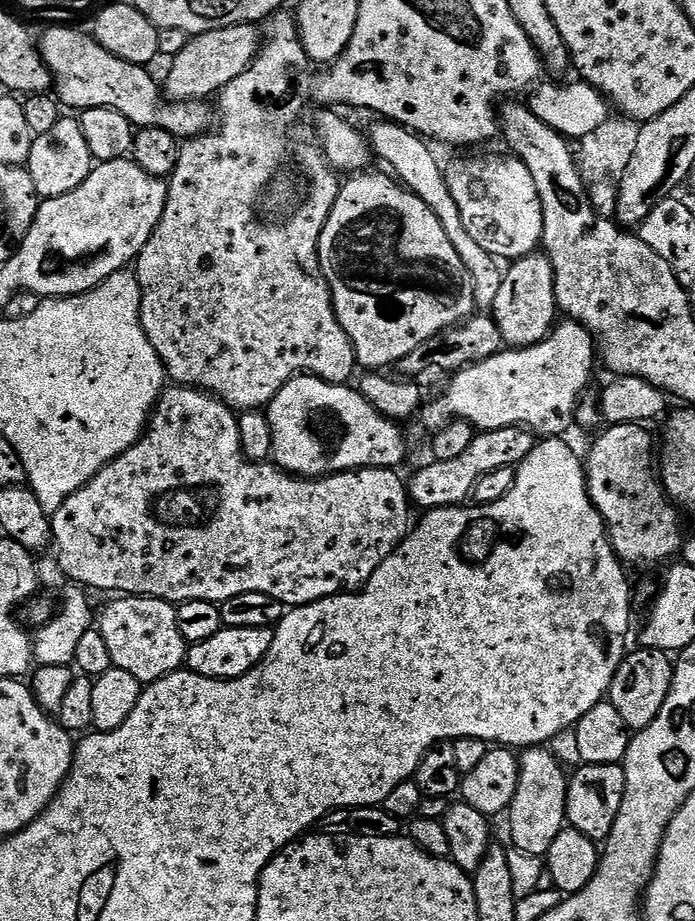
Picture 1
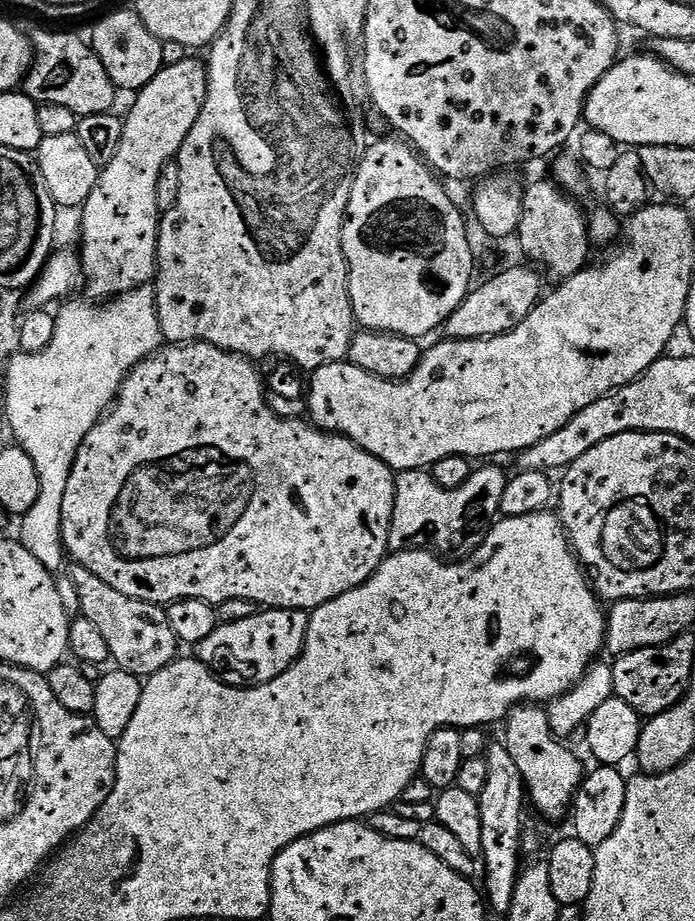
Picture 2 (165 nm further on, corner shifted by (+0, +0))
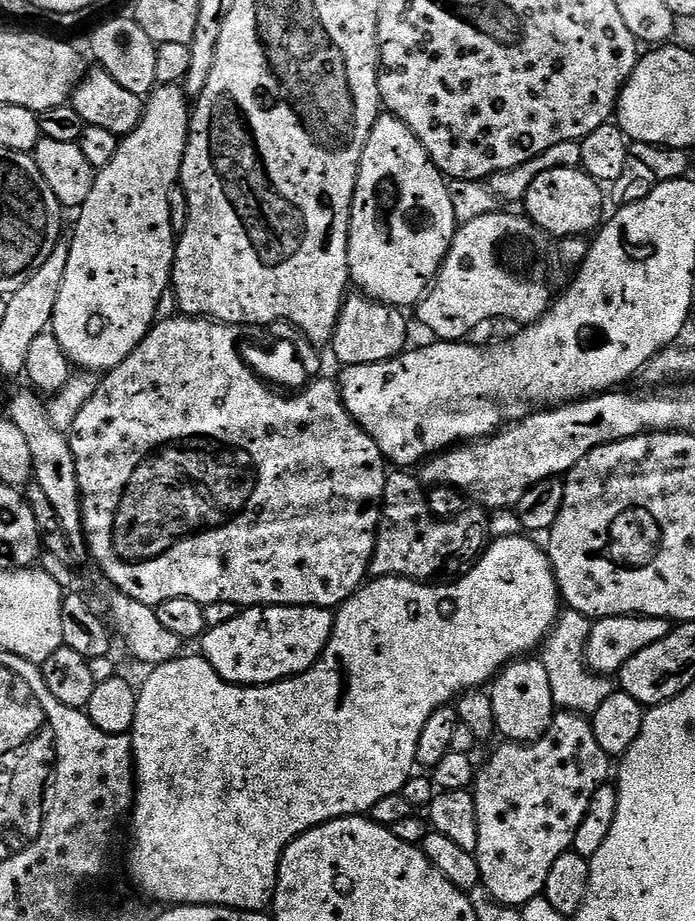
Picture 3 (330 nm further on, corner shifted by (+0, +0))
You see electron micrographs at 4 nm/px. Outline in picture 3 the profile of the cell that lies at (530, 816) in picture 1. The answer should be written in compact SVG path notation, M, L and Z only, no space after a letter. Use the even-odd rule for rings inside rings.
M517 658L491 681L490 695L494 722L499 735L508 742L540 740L552 724L558 709L551 696L550 679L540 658Z

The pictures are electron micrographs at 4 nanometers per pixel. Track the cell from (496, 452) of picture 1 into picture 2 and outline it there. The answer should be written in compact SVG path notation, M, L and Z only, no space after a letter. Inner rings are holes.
M477 467L457 488L443 488L434 482L431 471L417 470L415 472L401 472L396 476L396 493L394 494L394 514L388 535L388 547L392 552L407 552L409 550L441 550L448 548L456 540L459 532L464 532L479 516L495 517L500 507L506 504L509 477L504 477L500 468Z

